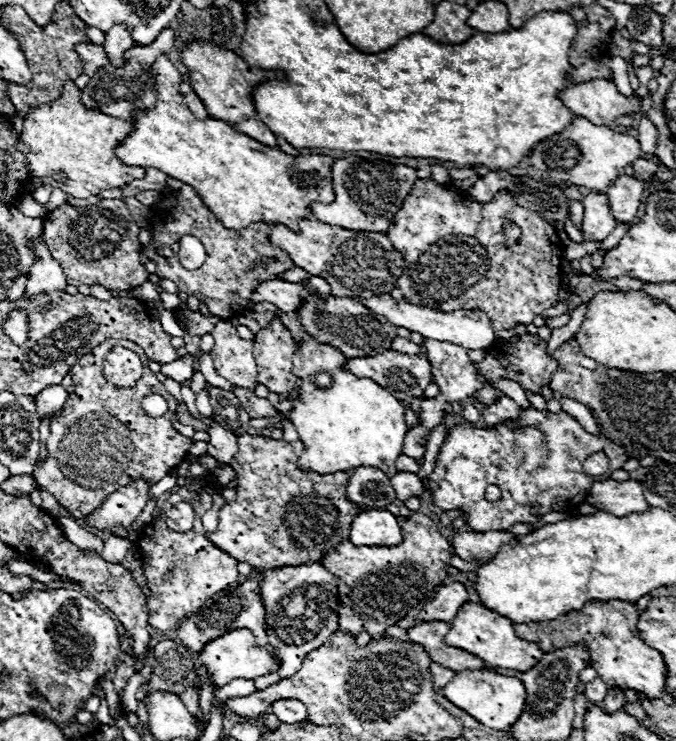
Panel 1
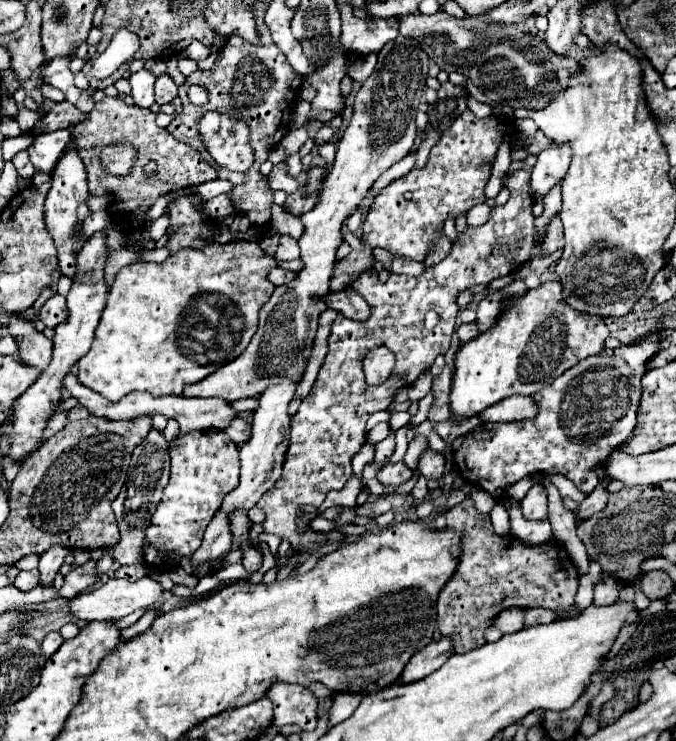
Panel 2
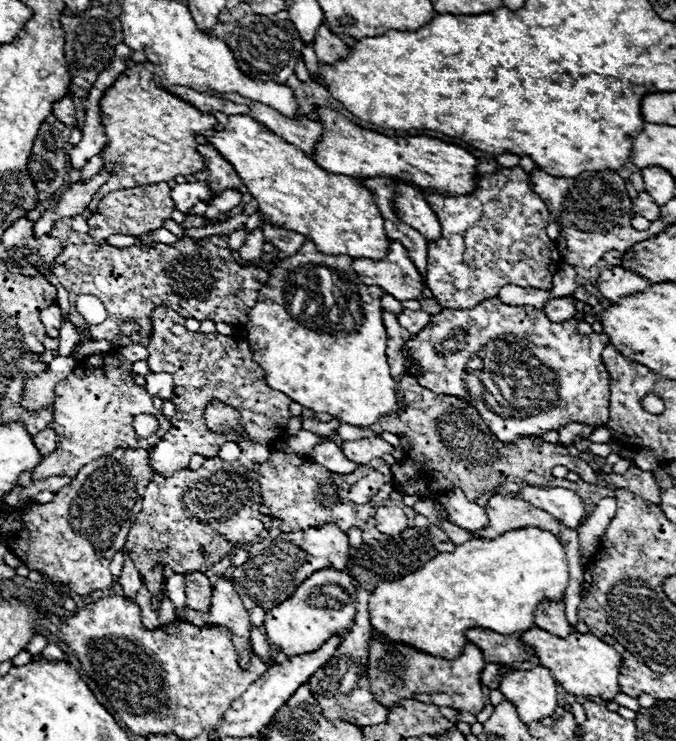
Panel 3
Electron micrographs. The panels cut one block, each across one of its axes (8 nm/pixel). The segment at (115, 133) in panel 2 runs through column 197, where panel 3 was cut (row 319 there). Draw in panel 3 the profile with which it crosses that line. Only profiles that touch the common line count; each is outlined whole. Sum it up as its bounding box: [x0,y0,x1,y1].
[148,308,292,476]

